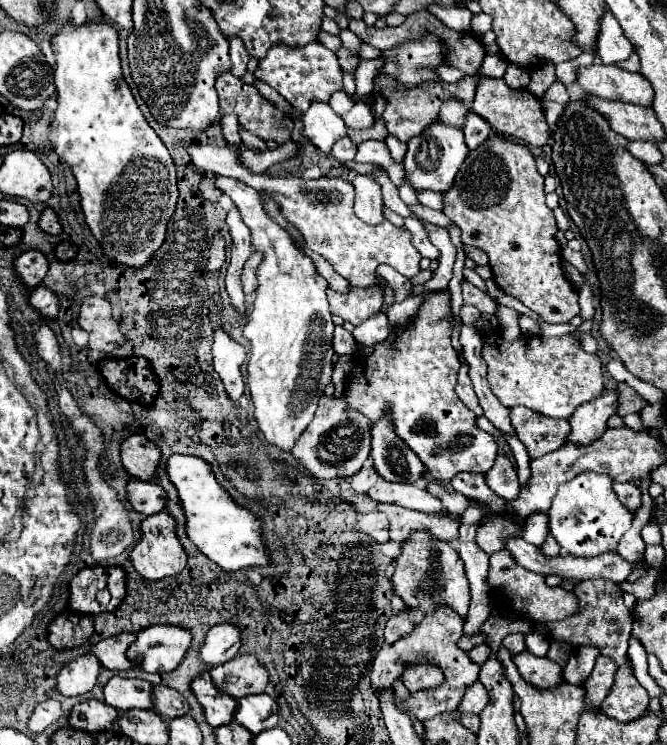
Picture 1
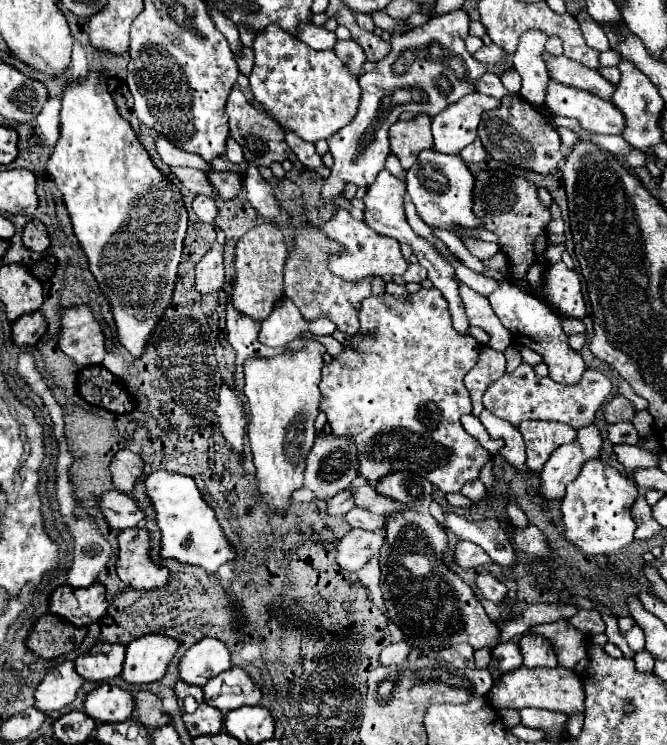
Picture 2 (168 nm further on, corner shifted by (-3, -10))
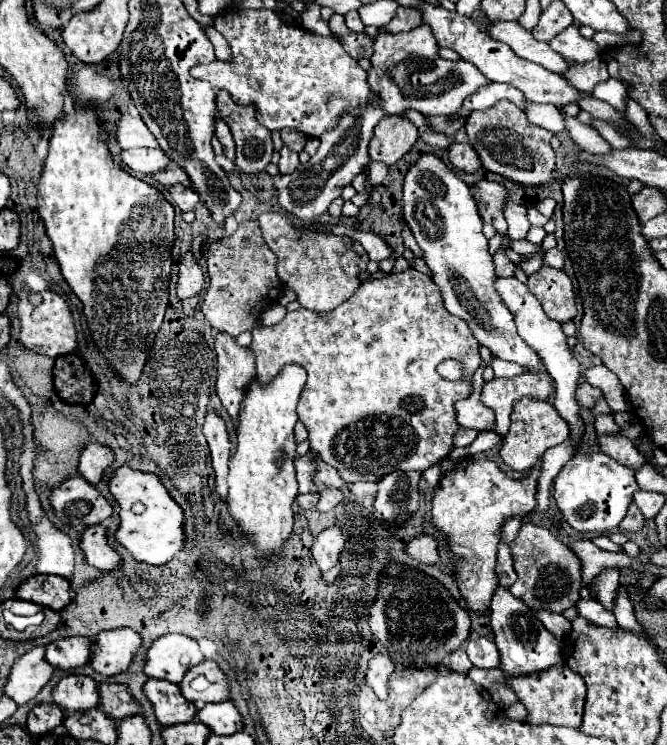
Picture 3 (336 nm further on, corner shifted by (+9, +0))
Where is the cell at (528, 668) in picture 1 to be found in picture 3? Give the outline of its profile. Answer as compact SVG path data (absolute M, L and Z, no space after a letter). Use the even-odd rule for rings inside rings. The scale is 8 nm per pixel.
M556 664L538 674L522 674L522 676L506 676L504 674L504 684L512 692L516 692L518 700L528 708L528 722L570 726L570 728L580 726L586 686L584 686L584 680L580 678L580 674L574 674L568 666Z

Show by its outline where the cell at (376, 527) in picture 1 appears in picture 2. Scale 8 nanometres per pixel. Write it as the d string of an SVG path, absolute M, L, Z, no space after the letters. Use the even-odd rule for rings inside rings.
M350 530L336 550L336 564L346 572L360 570L382 546L384 538L368 530Z

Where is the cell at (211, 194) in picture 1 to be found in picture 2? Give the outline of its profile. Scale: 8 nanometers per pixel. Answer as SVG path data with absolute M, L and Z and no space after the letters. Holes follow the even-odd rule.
M196 196L194 202L192 202L192 208L194 208L196 216L200 218L200 222L214 224L218 208L216 208L216 202L212 198L208 198L208 196Z

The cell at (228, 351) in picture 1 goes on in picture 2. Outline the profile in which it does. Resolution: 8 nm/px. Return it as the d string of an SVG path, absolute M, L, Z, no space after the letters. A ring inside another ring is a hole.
M230 386L220 388L220 400L218 400L218 432L224 438L224 442L236 452L238 456L244 454L242 450L242 438L244 438L244 428L246 428L246 414L242 408L242 402L238 400L236 392Z

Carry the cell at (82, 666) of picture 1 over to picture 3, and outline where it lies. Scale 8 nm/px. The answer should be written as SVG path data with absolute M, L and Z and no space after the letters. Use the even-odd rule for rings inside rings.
M34 646L12 666L4 694L10 696L16 704L26 704L50 682L52 674L54 668L46 660L44 646Z

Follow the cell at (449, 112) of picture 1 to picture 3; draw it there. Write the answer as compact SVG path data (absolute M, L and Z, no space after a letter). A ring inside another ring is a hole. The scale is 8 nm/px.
M490 82L490 84L482 86L482 88L478 88L474 94L470 94L470 96L462 102L460 110L458 110L456 114L452 114L450 118L452 118L452 120L466 118L470 112L474 112L474 110L486 110L488 106L494 106L494 104L496 104L498 100L502 100L502 98L514 102L518 108L524 108L524 100L526 100L526 98L520 94L520 90L516 90L516 88L512 88L512 86L504 86L504 84Z

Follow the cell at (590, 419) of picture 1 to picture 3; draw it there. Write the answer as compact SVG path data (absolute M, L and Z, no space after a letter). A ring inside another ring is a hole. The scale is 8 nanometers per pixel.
M542 458L532 466L526 478L514 480L502 474L500 468L490 460L464 460L436 486L432 498L432 522L438 530L444 530L452 538L450 550L454 554L454 576L462 596L468 600L470 610L488 612L492 590L498 586L494 564L500 526L506 518L526 516L536 508L536 486L540 470Z

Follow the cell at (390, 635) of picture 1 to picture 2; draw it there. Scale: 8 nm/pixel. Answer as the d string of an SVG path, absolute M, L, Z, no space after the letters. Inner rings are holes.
M402 640L398 644L390 644L388 648L382 650L380 654L380 662L382 666L392 666L392 664L402 664L404 658L410 654L410 646Z

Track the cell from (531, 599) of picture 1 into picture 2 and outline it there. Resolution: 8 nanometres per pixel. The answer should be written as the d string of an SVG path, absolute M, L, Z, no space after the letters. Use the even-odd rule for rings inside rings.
M594 609L578 610L578 614L576 614L576 616L572 616L572 618L570 618L570 622L572 622L576 628L580 628L584 634L588 634L588 636L603 633L606 628L601 615Z

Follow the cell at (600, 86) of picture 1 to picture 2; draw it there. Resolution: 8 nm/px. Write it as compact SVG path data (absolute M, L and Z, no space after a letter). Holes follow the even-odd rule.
M544 52L542 58L546 62L546 70L552 80L560 84L570 84L574 88L582 88L604 100L610 100L614 86L608 80L604 80L598 70L584 68L584 64L576 60L568 60L566 56L550 56Z

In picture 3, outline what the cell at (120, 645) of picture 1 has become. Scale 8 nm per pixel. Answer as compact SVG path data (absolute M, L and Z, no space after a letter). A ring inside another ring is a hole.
M84 636L54 640L46 646L46 660L60 670L80 668L90 662L92 648L94 648L94 640Z

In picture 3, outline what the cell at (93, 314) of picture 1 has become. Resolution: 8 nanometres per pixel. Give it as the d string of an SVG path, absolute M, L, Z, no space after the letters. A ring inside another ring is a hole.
M22 290L18 294L18 316L20 316L20 326L22 326L22 336L20 342L44 356L58 358L64 354L70 354L78 348L78 336L76 336L76 326L72 312L68 310L68 304L52 290L44 292L32 292L32 290Z

